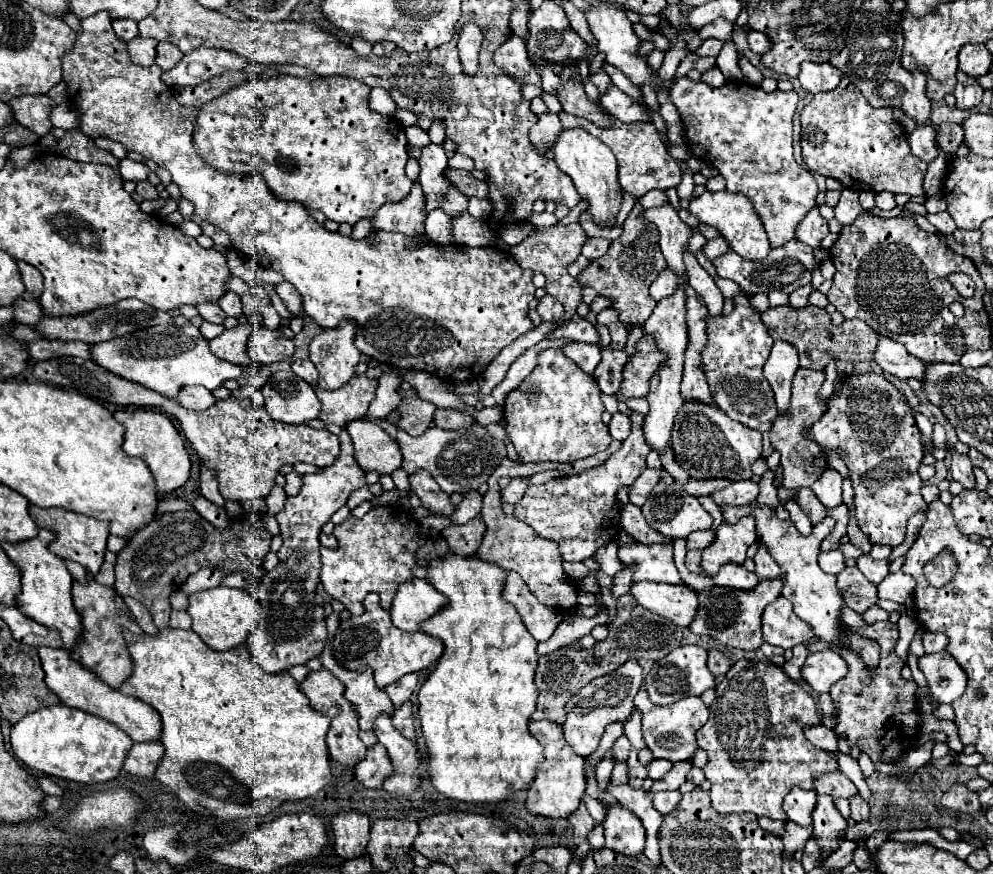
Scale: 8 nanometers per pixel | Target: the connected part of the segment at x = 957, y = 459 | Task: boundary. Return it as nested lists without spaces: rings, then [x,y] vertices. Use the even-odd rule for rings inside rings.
[[[949,441],[945,443],[947,445],[947,451],[951,451],[951,455],[953,455],[953,461],[951,461],[951,477],[955,479],[955,481],[959,481],[963,487],[967,487],[967,489],[973,489],[973,485],[975,485],[975,477],[973,477],[973,469],[969,467],[969,457],[967,455],[959,455],[951,445],[949,445]]]

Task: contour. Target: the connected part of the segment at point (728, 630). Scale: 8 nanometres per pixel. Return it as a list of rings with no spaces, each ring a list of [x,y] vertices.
[[[781,579],[759,581],[755,591],[751,593],[735,593],[735,589],[723,589],[723,587],[701,591],[699,593],[699,613],[689,627],[693,629],[693,633],[709,635],[727,647],[737,647],[745,651],[759,649],[763,645],[761,615],[765,607],[779,597],[779,589],[781,589]]]

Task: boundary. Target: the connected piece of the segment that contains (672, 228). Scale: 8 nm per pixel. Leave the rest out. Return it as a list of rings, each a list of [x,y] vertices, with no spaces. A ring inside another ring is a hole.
[[[667,203],[659,209],[647,209],[645,217],[653,221],[659,229],[659,245],[665,257],[667,266],[678,276],[685,275],[683,263],[683,245],[691,239],[691,229],[679,219],[677,211]]]

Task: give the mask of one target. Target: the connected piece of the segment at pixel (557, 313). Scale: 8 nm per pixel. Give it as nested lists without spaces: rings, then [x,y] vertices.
[[[545,295],[543,299],[539,299],[537,311],[539,311],[543,321],[555,321],[555,319],[559,319],[563,315],[563,305],[559,301],[555,301],[555,297]]]

